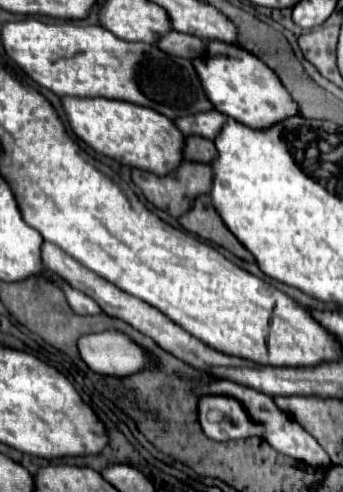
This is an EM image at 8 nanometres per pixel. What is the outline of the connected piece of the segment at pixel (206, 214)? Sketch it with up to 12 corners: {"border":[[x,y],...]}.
{"border":[[208,194],[194,198],[180,226],[242,260],[252,254],[226,228]]}

